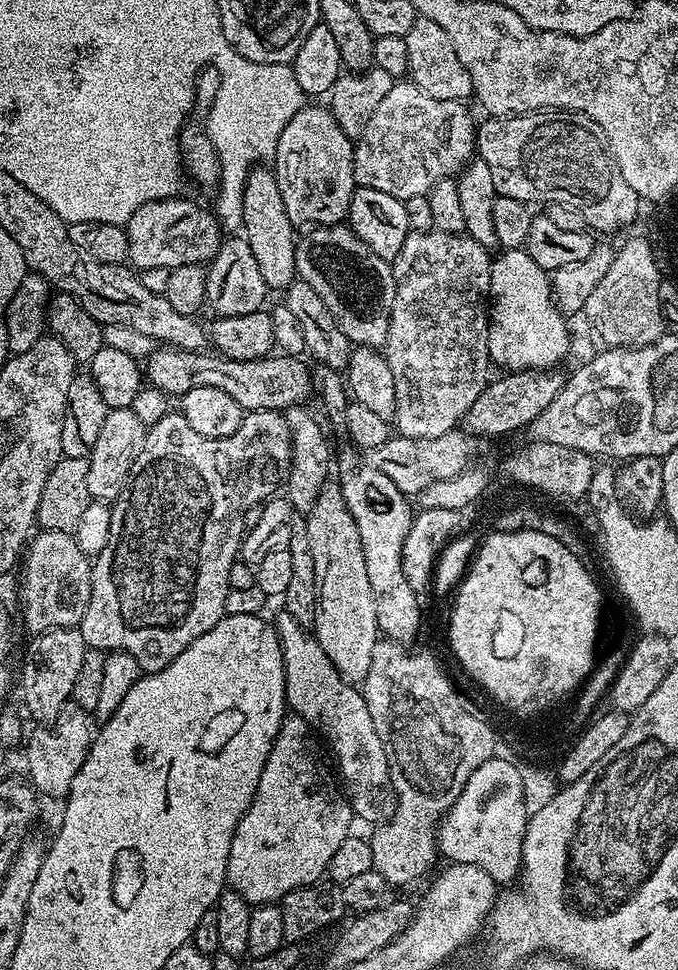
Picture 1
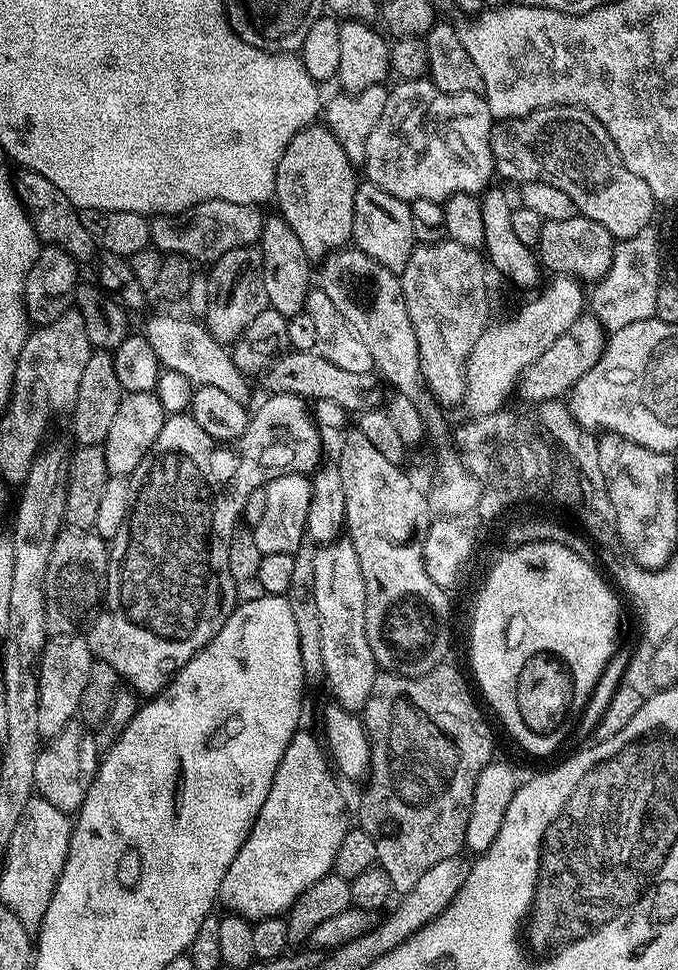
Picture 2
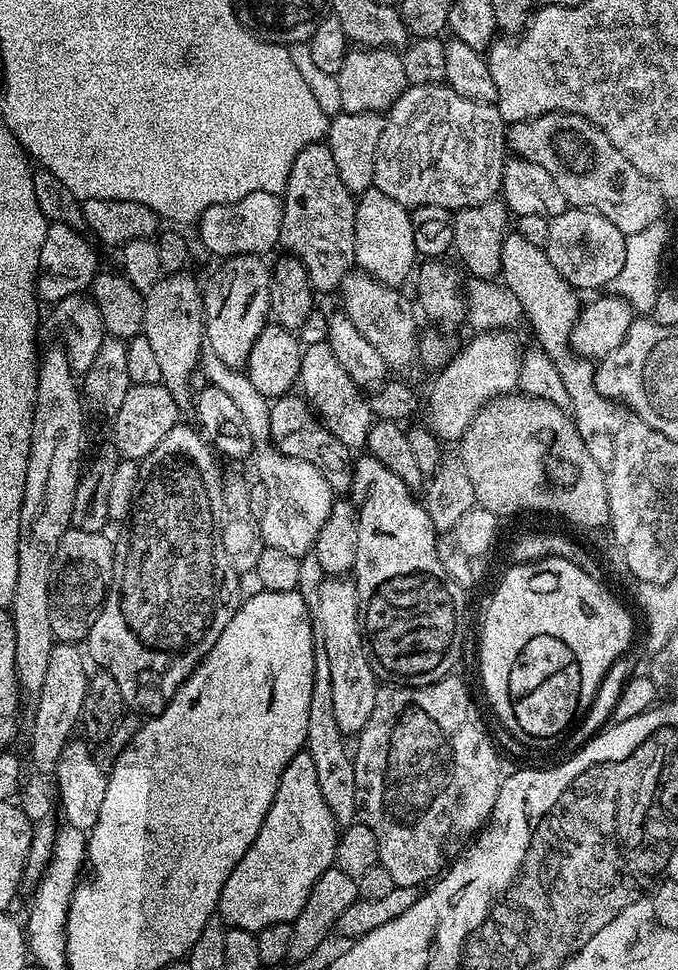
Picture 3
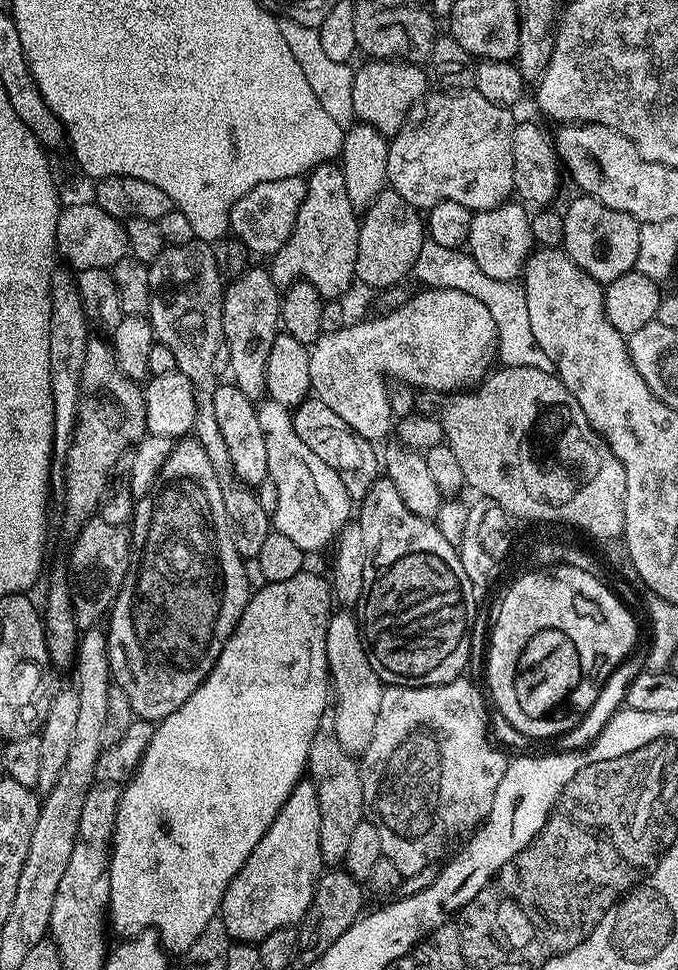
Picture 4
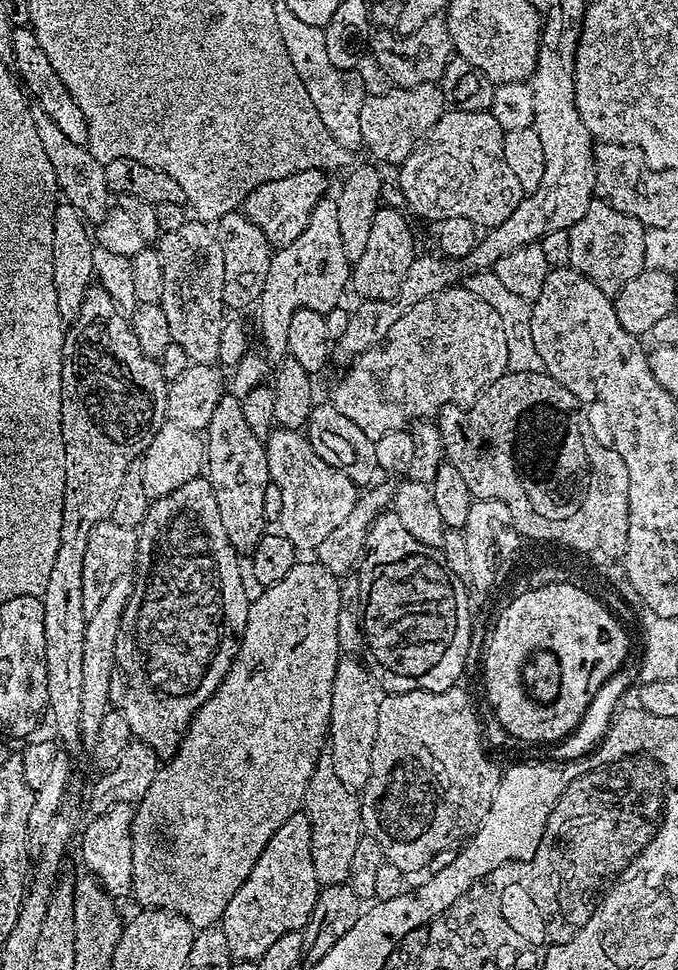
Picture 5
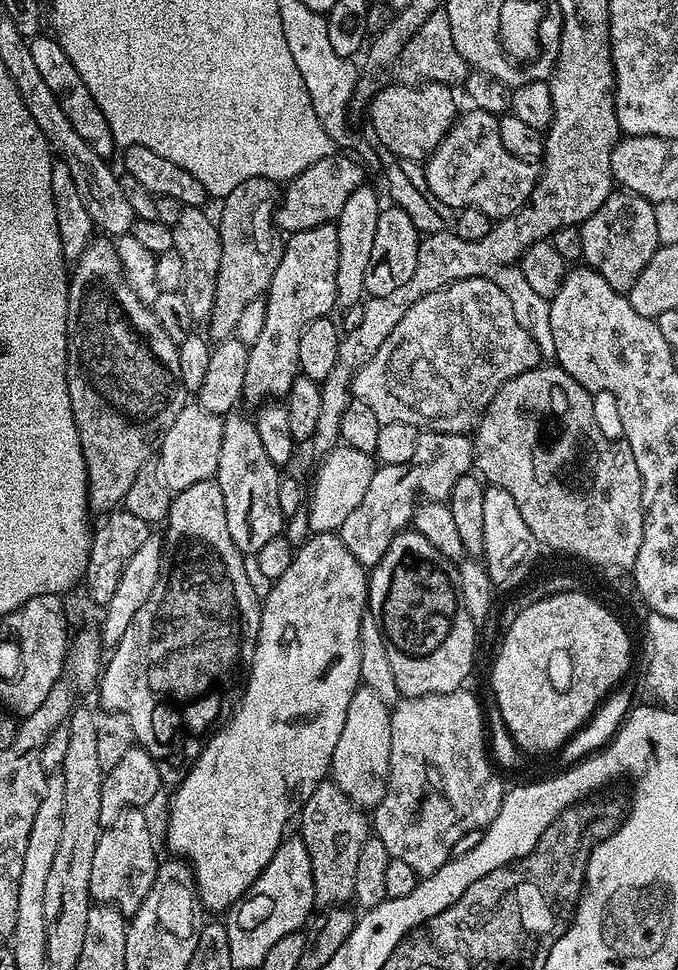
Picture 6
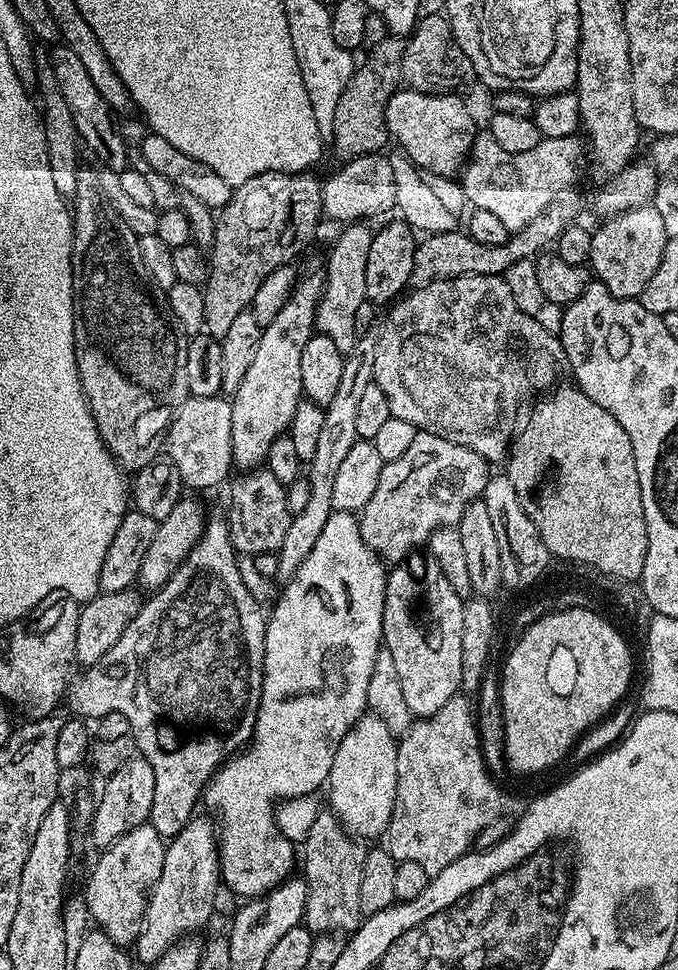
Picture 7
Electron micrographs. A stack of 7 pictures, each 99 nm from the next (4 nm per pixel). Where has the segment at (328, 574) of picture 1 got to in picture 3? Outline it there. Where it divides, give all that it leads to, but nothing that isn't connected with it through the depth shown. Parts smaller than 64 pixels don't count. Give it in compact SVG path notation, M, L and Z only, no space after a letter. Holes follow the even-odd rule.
M328 578L320 586L314 605L314 620L318 625L318 636L330 658L330 678L334 685L334 718L338 718L340 731L345 734L358 734L370 722L374 710L374 698L378 687L378 673L366 651L365 633L360 633L360 612L362 616L362 597L355 583L348 578Z

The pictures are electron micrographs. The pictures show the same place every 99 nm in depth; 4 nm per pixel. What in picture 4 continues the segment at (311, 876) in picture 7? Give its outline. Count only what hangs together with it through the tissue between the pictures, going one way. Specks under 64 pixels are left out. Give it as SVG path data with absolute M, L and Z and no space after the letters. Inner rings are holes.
M329 706L322 714L318 730L314 730L314 738L310 738L310 754L306 769L312 785L318 790L318 814L322 814L320 849L325 865L328 866L343 865L346 845L349 844L358 822L366 816L360 765L357 757L346 754L346 750L342 750L342 742L338 742L338 730L334 730L335 713L335 707Z

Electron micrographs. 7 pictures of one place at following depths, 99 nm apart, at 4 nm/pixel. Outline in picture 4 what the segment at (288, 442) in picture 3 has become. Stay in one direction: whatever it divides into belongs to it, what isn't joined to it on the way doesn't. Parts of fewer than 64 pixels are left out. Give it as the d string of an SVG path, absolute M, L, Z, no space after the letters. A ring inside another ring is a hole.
M309 398L303 400L292 412L292 426L294 434L298 434L326 466L330 466L335 472L340 473L342 482L346 486L348 495L353 498L363 498L370 490L373 480L378 476L378 452L375 452L373 441L363 440L355 432L351 432L342 418L334 414L332 410L320 399Z

